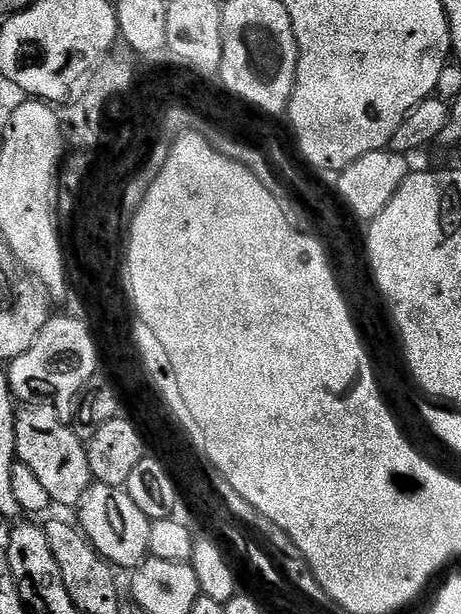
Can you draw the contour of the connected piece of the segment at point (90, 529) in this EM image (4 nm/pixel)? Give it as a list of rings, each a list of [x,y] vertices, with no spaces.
[[[94,481],[76,514],[81,533],[114,567],[136,568],[150,557],[152,521],[141,511],[139,504],[131,500],[128,489]]]

